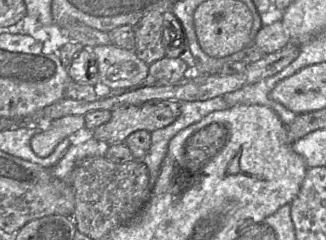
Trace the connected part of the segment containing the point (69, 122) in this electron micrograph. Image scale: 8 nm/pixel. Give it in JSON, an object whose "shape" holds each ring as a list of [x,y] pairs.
{"shape":[[[82,115],[66,116],[54,120],[46,129],[31,139],[31,148],[39,157],[51,155],[56,146],[65,138],[78,131],[85,132],[85,119]]]}

